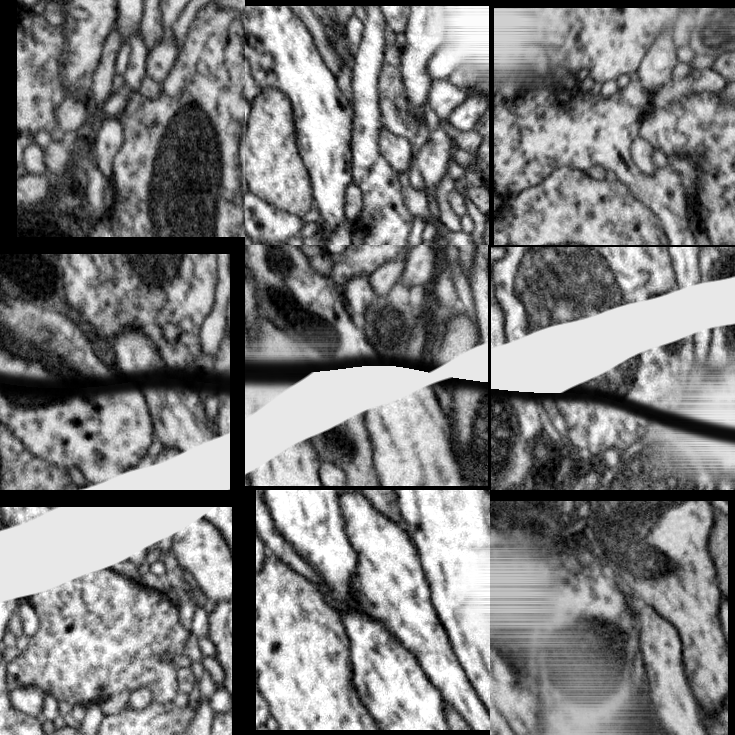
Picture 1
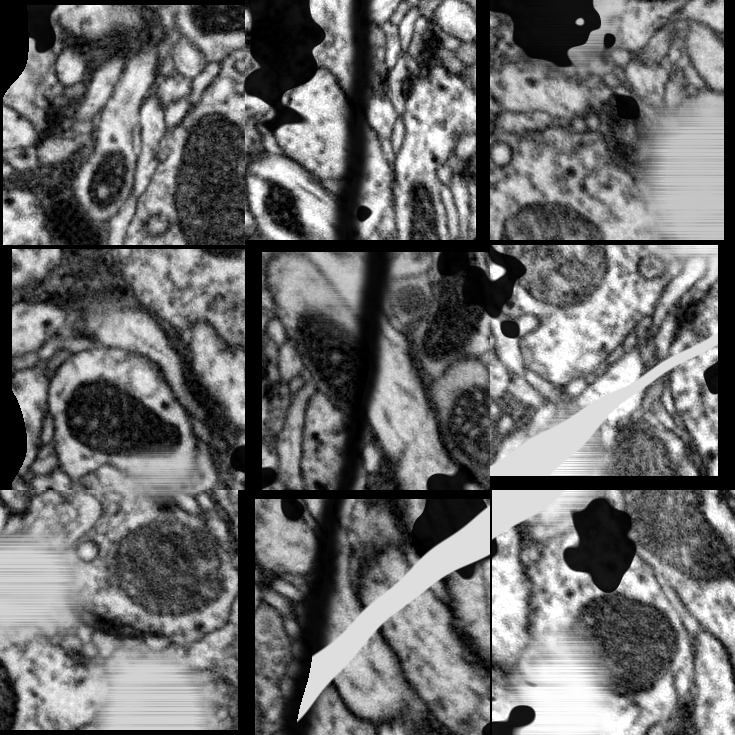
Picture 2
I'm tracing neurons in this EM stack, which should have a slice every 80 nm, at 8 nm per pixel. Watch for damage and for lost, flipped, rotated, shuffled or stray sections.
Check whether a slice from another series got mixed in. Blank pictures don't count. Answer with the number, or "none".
none

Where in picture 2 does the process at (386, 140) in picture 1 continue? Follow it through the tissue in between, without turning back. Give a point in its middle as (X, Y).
(379, 113)

